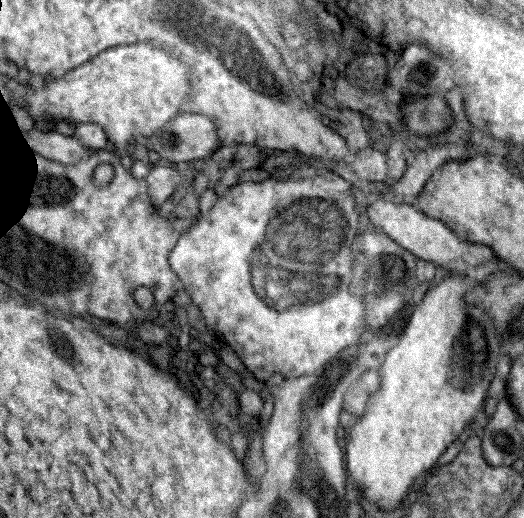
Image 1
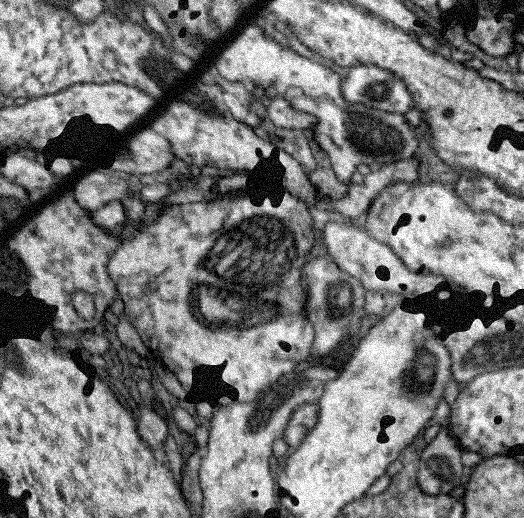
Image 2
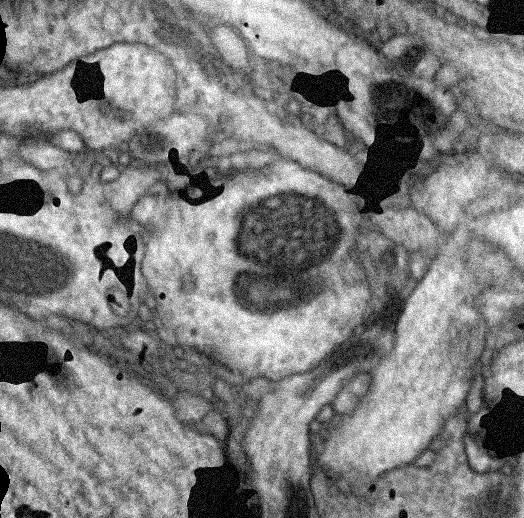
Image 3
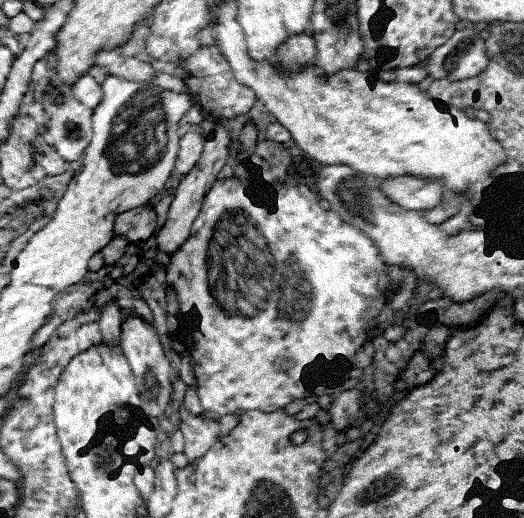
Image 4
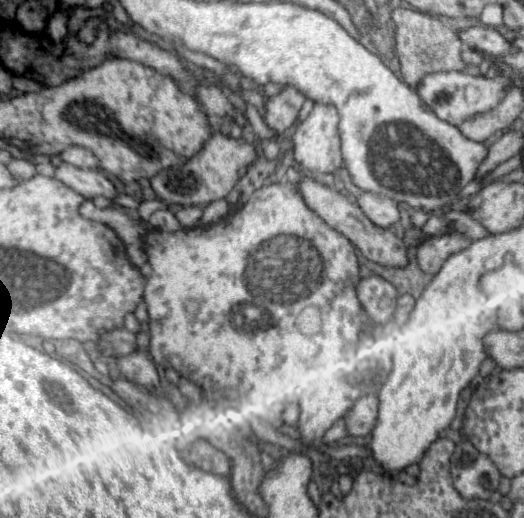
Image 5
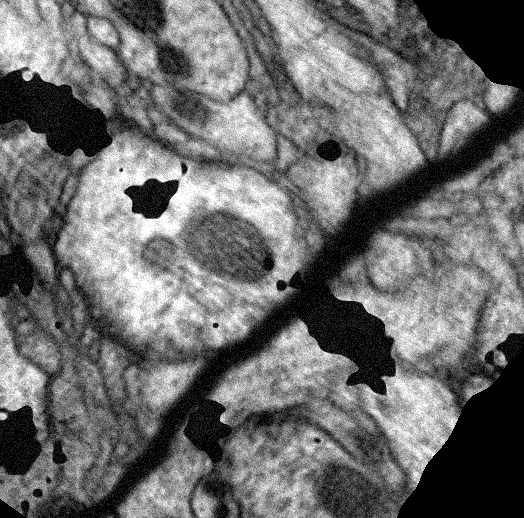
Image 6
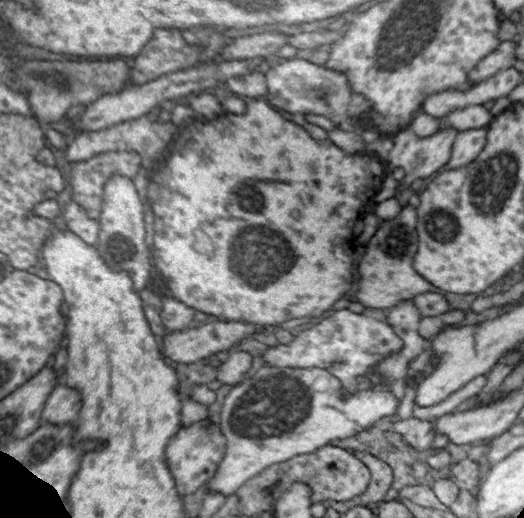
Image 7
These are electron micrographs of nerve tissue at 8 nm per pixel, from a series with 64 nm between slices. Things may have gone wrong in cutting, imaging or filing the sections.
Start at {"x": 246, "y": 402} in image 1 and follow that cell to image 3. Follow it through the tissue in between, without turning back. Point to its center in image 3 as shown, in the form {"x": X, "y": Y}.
{"x": 223, "y": 392}

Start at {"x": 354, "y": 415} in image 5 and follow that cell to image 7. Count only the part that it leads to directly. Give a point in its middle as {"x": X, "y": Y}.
{"x": 85, "y": 227}

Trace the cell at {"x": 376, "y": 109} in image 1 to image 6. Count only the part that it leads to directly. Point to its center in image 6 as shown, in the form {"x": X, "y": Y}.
{"x": 303, "y": 128}

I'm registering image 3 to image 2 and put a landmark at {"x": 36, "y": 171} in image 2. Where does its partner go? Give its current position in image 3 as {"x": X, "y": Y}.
{"x": 50, "y": 151}

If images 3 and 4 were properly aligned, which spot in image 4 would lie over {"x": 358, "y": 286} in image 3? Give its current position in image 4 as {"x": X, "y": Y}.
{"x": 285, "y": 202}

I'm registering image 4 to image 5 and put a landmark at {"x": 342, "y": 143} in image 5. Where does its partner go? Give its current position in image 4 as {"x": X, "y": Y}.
{"x": 138, "y": 200}

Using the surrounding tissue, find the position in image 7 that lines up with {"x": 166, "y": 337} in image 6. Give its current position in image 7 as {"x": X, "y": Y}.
{"x": 161, "y": 196}

